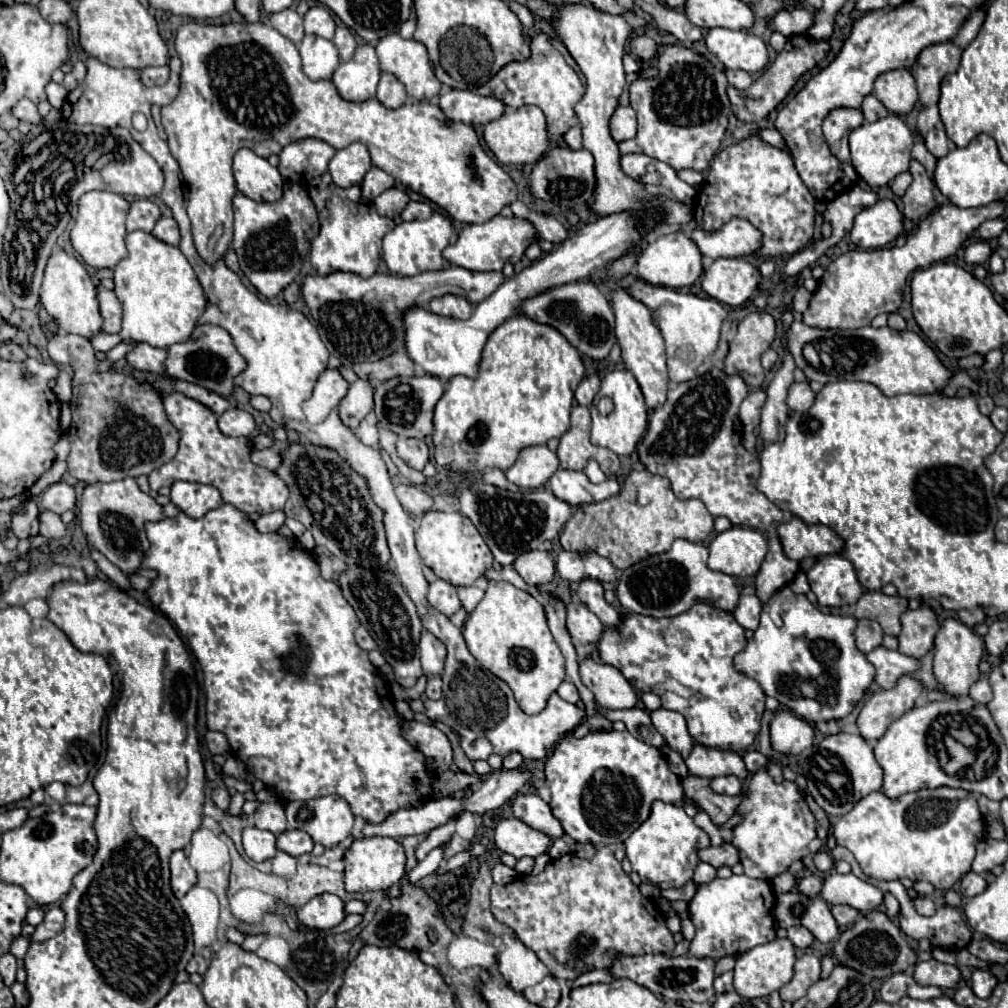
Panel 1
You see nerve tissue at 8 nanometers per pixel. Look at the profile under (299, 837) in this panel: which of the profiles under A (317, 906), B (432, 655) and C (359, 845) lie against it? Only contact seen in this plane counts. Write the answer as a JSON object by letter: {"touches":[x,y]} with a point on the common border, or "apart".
{"A":"apart","B":"apart","C":"apart"}

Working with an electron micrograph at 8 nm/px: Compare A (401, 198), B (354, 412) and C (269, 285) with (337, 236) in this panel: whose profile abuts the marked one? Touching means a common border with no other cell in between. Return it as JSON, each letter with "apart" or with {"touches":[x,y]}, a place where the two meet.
{"A":{"touches":[378,212]},"B":"apart","C":{"touches":[317,217]}}

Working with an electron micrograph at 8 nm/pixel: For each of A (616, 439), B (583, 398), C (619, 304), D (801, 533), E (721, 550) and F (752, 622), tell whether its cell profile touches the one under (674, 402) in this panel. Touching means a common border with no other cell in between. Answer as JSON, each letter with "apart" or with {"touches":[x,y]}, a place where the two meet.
{"A":{"touches":[645,432]},"B":"apart","C":{"touches":[664,401]},"D":{"touches":[780,541]},"E":{"touches":[765,537]},"F":{"touches":[759,598]}}

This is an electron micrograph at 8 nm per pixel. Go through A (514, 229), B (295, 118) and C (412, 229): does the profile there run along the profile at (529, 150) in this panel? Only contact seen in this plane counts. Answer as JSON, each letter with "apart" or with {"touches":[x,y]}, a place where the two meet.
{"A":"apart","B":{"touches":[490,152]},"C":"apart"}

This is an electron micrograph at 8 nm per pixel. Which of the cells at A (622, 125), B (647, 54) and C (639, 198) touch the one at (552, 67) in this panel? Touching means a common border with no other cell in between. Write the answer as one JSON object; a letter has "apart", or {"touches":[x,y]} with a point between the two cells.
{"A":"apart","B":"apart","C":{"touches":[576,104]}}

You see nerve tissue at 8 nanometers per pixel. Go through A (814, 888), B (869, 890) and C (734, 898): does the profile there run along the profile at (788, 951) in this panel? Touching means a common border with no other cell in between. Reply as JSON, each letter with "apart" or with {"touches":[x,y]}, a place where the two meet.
{"A":"apart","B":"apart","C":{"touches":[755,946]}}

